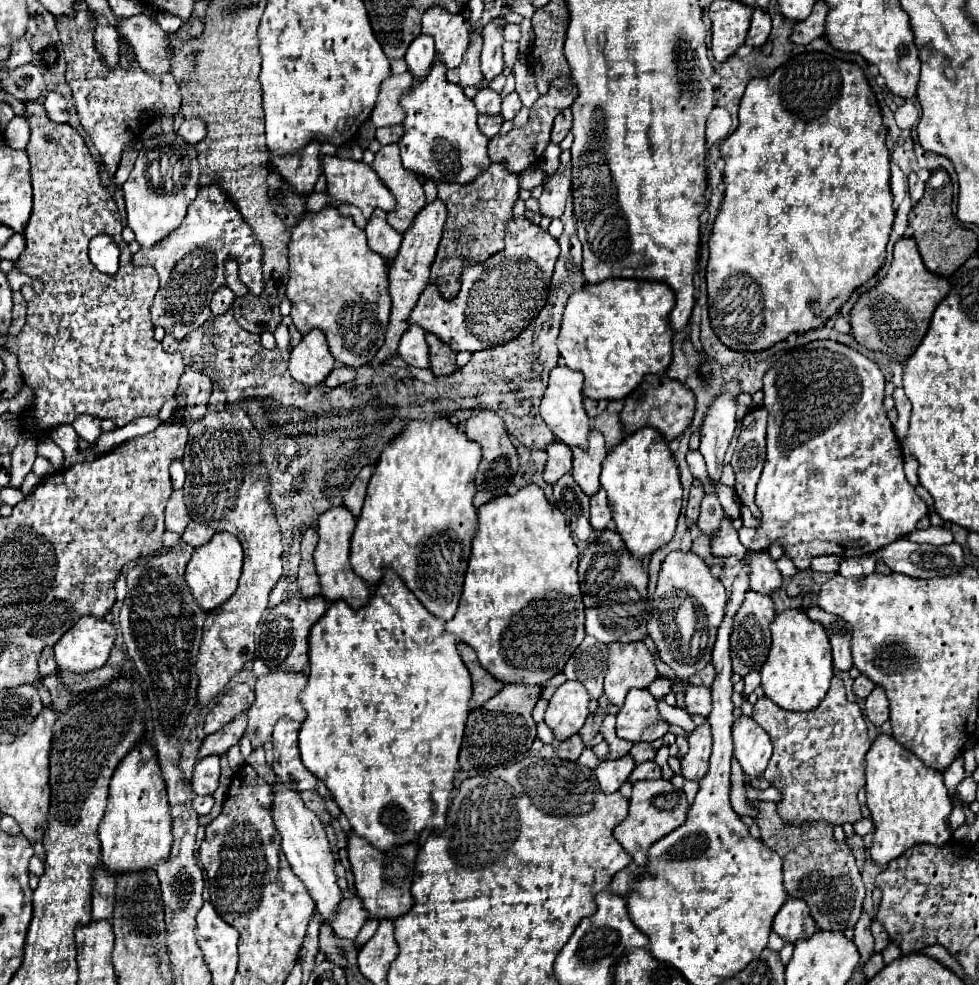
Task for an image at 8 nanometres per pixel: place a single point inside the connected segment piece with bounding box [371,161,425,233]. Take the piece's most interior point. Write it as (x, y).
(407, 189)

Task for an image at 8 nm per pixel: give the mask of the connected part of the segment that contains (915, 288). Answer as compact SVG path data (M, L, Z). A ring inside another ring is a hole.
M899 239L893 249L893 263L885 279L863 293L851 313L851 329L859 345L881 351L897 363L905 363L927 333L927 323L931 323L935 307L947 297L949 281L945 277L935 277L927 271L917 251L913 239Z

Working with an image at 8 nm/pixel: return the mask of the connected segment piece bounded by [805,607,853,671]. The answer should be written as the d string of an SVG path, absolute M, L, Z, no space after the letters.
M811 607L805 611L809 619L817 621L819 625L823 625L823 629L827 631L827 637L831 641L833 647L833 665L839 671L849 671L853 667L853 659L851 659L851 625L831 613L825 613L819 607Z

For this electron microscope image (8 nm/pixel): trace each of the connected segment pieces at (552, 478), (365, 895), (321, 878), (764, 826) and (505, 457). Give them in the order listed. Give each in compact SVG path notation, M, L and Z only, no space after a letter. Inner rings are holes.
M555 441L547 447L549 453L549 461L545 465L543 477L549 485L555 485L563 475L567 475L571 471L571 463L573 463L573 453L571 449L567 449L567 445L563 445L561 441Z
M357 835L349 837L349 861L355 877L355 893L363 901L367 913L371 919L397 919L403 913L407 913L413 905L411 897L411 881L415 873L415 855L417 855L417 843L409 843L401 849L393 851L379 851L367 841L363 841Z
M277 779L275 785L271 785L271 791L273 791L273 821L275 821L277 831L283 837L285 857L287 857L293 873L307 885L313 901L317 903L317 911L321 913L321 917L325 921L329 921L333 917L339 901L343 899L343 895L341 895L341 889L335 885L335 879L337 879L333 873L335 857L327 843L325 829L323 829L319 817L303 805L299 793L281 785L281 779Z
M749 801L749 805L757 811L753 819L761 829L761 841L783 857L783 883L787 893L809 905L811 917L821 931L845 931L847 927L855 927L863 911L865 887L853 853L845 843L835 841L833 827L821 821L815 823L813 829L810 829L812 823L795 829L795 825L785 825L785 821L781 821L775 803Z
M477 411L475 415L471 415L471 419L465 425L465 435L471 441L477 441L481 445L481 451L483 451L483 459L481 459L477 475L475 475L477 491L475 491L475 499L473 499L473 505L481 507L483 503L507 493L507 487L519 469L519 463L517 463L519 457L517 457L517 451L515 451L509 435L505 431L503 419L493 411Z

